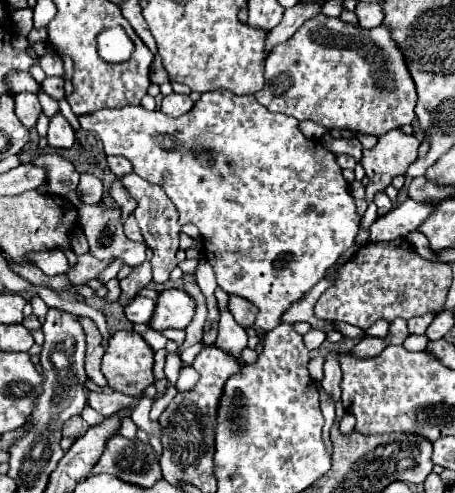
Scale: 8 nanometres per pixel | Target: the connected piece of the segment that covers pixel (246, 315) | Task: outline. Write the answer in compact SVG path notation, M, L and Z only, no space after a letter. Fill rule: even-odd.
M230 295L230 311L242 327L252 327L258 307L254 307L254 303L250 303L248 299L242 299L238 295Z

